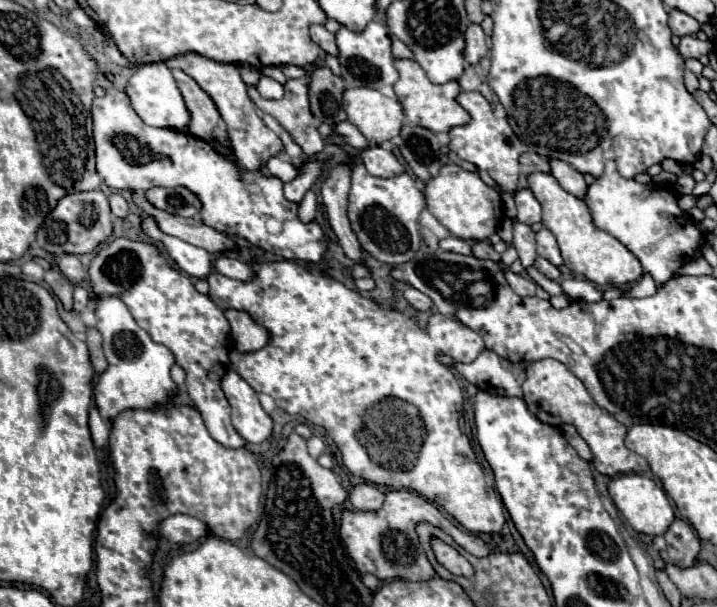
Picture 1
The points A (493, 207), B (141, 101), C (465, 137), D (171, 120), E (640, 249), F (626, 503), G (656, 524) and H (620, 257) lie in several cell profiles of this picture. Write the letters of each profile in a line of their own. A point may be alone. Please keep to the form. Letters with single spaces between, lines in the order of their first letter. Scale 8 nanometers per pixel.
A
B D
C
E
F G
H

